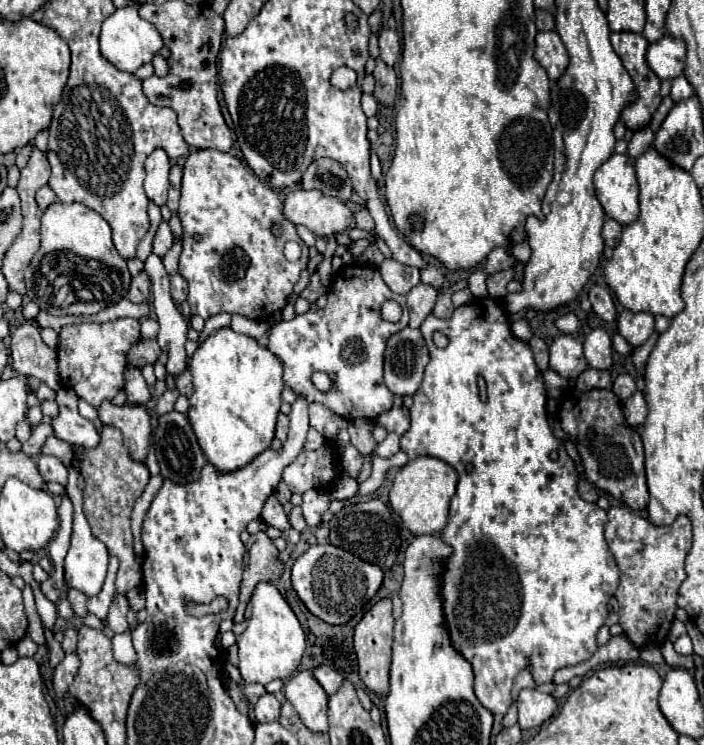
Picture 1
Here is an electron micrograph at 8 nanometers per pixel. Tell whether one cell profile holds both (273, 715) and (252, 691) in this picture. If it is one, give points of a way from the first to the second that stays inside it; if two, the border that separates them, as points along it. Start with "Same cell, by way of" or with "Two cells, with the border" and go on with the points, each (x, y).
Two cells, with the border (251, 706), (254, 706), (259, 701), (259, 698), (261, 696), (264, 696), (266, 693)

